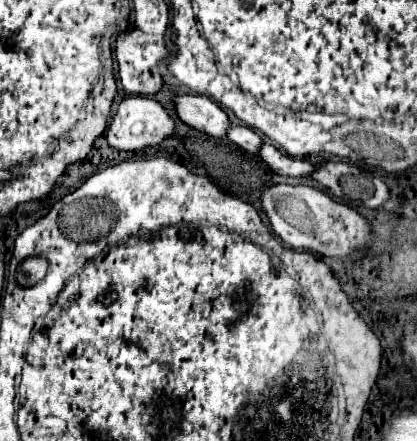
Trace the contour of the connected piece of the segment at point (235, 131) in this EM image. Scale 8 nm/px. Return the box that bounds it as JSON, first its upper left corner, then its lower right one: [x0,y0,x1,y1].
[228,126,264,154]

